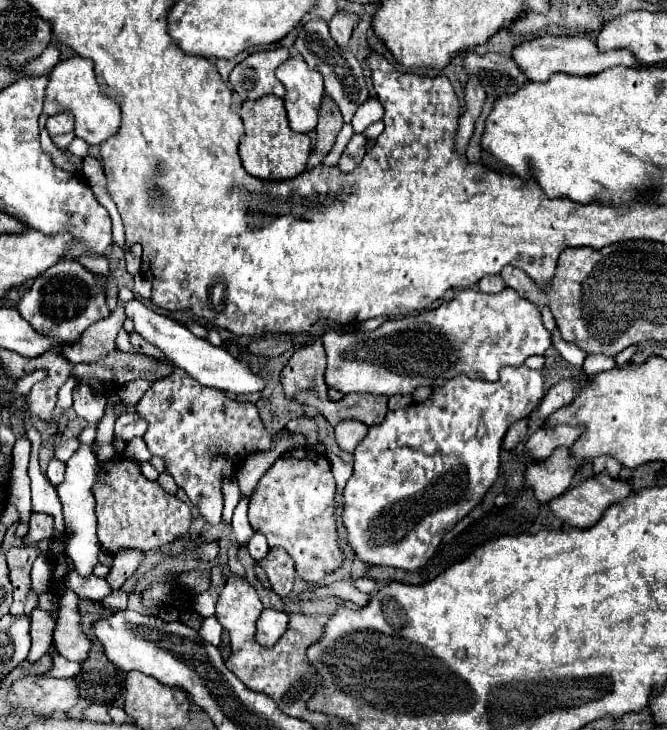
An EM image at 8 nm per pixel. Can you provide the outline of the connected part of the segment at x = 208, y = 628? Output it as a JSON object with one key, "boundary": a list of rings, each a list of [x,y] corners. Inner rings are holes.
{"boundary":[[[214,616],[212,618],[206,618],[202,628],[200,628],[200,636],[210,642],[213,646],[218,647],[218,644],[221,642],[222,635],[222,625]]]}

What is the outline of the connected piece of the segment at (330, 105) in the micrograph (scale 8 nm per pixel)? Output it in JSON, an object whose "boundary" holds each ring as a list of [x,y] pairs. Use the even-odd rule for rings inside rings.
{"boundary":[[[324,96],[322,104],[320,104],[320,114],[318,114],[318,126],[316,126],[316,148],[308,158],[306,170],[312,170],[314,166],[318,166],[324,156],[330,152],[330,148],[334,146],[336,134],[342,128],[342,118],[340,118],[340,110],[336,110],[336,104]]]}

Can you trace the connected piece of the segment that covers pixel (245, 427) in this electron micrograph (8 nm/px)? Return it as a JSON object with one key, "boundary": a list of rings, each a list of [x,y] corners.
{"boundary":[[[176,368],[170,376],[152,382],[152,386],[144,394],[144,398],[138,402],[136,410],[144,418],[148,418],[150,426],[148,426],[148,432],[144,434],[144,440],[146,440],[148,448],[152,450],[152,454],[166,460],[168,472],[174,476],[176,484],[188,494],[192,504],[200,510],[204,520],[210,526],[218,526],[222,522],[220,516],[222,516],[222,508],[224,508],[222,506],[222,490],[220,490],[222,478],[226,474],[232,474],[234,468],[238,468],[240,460],[246,458],[248,454],[268,450],[274,440],[274,436],[270,432],[266,432],[266,428],[262,426],[256,404],[238,402],[222,390],[202,386],[188,372]]]}

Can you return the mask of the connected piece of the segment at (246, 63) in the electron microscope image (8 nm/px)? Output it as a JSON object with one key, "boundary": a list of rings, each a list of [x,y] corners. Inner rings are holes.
{"boundary":[[[274,48],[274,50],[262,50],[252,52],[246,56],[236,68],[230,72],[230,84],[236,92],[236,98],[240,104],[248,100],[258,100],[262,96],[274,94],[278,98],[284,96],[284,86],[280,86],[280,80],[276,80],[276,66],[280,62],[286,62],[290,56],[288,48]]]}

